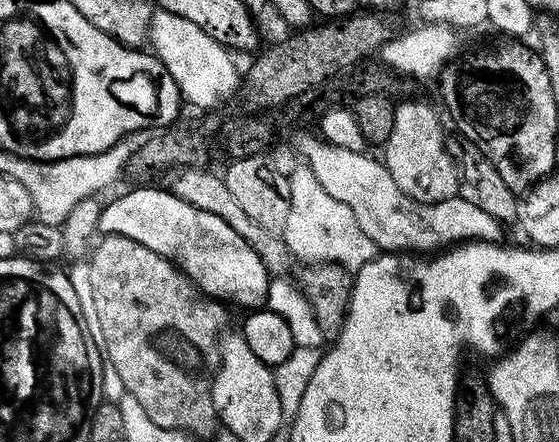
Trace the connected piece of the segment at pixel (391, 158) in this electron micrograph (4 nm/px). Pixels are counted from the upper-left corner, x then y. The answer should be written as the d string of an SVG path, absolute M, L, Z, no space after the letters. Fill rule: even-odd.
M404 102L396 106L394 129L383 144L382 161L390 176L394 176L394 184L414 200L433 203L459 195L460 174L448 155L440 114L428 102Z

